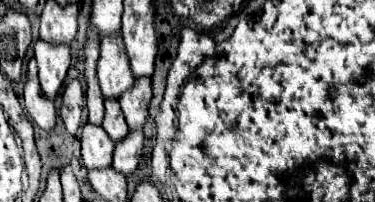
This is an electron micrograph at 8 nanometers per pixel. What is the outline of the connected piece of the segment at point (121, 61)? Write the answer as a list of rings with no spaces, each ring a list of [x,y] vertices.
[[[121,32],[119,36],[107,36],[107,40],[103,40],[97,76],[105,98],[119,98],[127,88],[133,86],[135,80],[131,64],[127,64],[127,54],[123,52]]]

